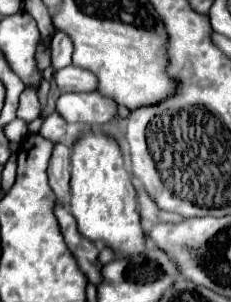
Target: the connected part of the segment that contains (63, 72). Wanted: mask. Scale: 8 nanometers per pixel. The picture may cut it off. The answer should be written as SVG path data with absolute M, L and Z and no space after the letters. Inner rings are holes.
M68 65L54 73L54 83L60 89L60 93L82 93L82 91L94 91L96 81L92 73L86 73L86 69L78 69L74 65Z

